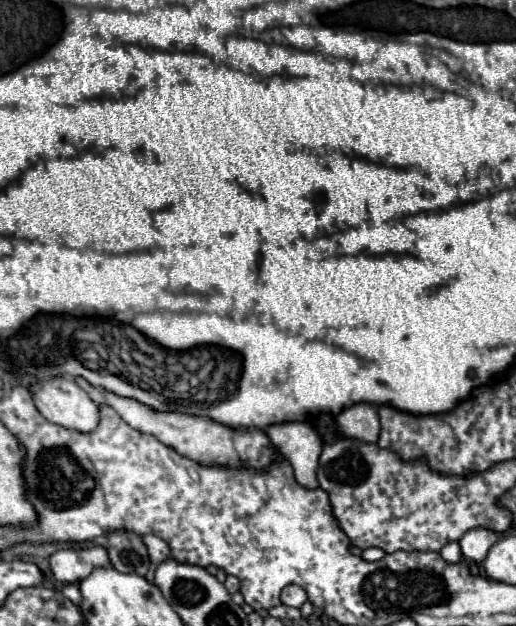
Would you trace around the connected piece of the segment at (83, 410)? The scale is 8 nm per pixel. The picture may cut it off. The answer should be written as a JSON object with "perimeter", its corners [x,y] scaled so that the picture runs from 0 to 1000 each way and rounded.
{"perimeter":[[[97,605],[58,621],[74,657],[109,679],[174,692],[194,676],[194,653],[140,605]]]}

